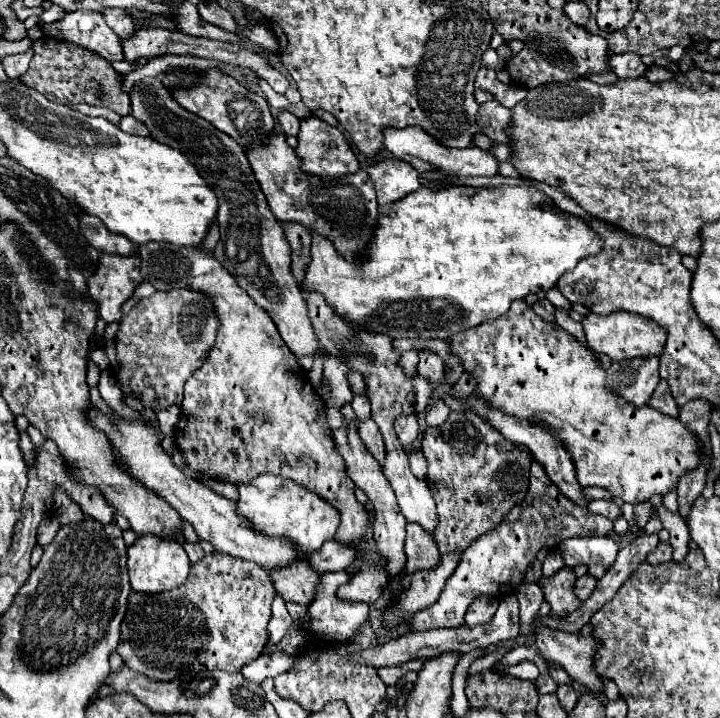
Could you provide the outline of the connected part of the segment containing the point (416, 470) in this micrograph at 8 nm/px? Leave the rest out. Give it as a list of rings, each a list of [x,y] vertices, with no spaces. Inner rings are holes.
[[[421,450],[409,454],[409,464],[411,464],[411,472],[413,472],[417,478],[425,480],[425,476],[427,476],[427,460],[425,460],[425,456],[423,456]]]

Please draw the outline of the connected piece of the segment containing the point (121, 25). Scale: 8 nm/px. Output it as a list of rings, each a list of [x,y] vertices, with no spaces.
[[[107,8],[103,12],[105,22],[111,26],[111,30],[119,36],[119,38],[129,38],[135,32],[135,24],[133,24],[133,16],[127,10],[121,8]]]

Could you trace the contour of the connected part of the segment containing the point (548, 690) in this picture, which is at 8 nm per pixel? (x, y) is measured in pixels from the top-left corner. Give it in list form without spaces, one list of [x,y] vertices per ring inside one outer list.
[[[539,676],[535,684],[539,688],[539,694],[555,694],[557,692],[557,682],[551,676]]]

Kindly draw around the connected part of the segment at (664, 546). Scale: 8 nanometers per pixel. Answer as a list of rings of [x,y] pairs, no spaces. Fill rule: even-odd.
[[[659,542],[659,546],[645,558],[645,562],[649,562],[649,564],[663,564],[667,560],[671,560],[671,544],[669,542]]]

